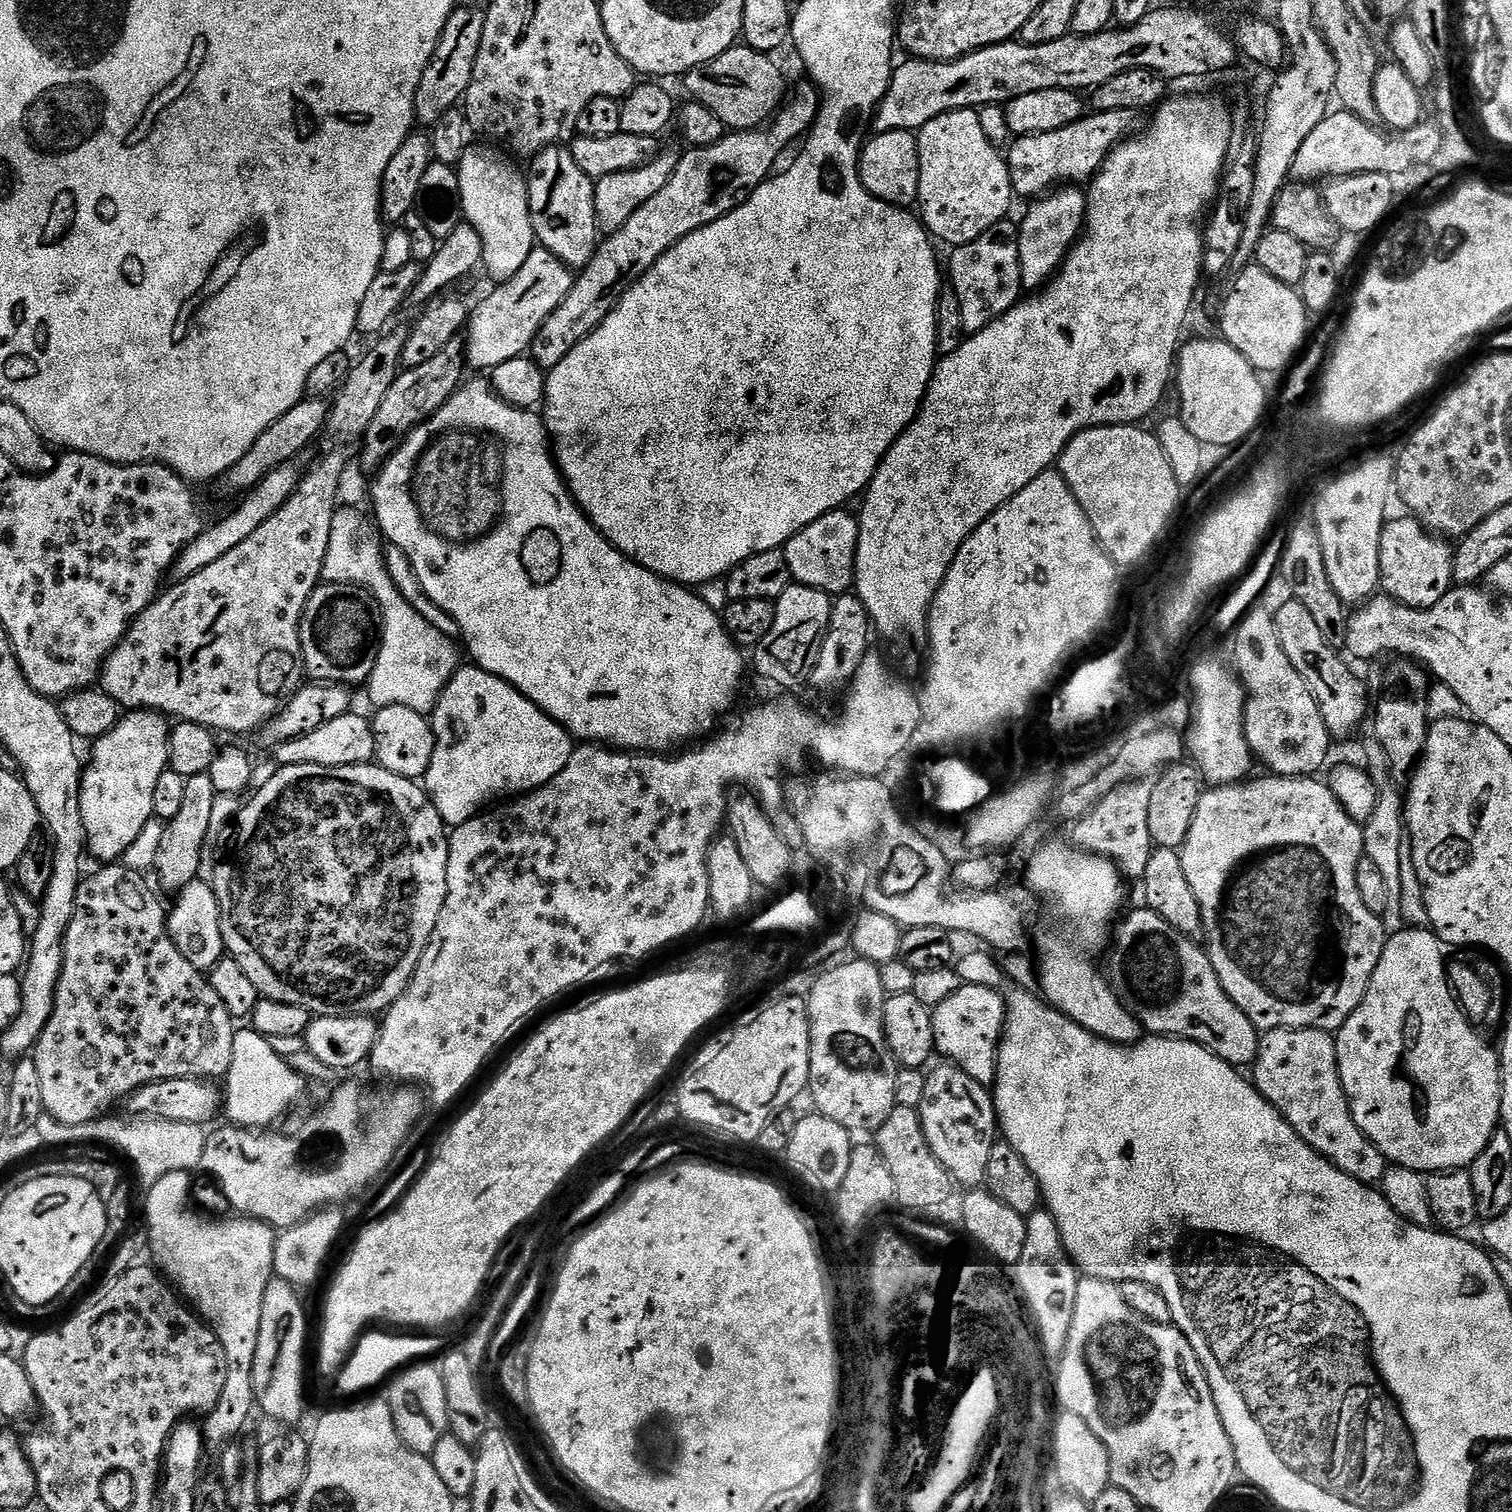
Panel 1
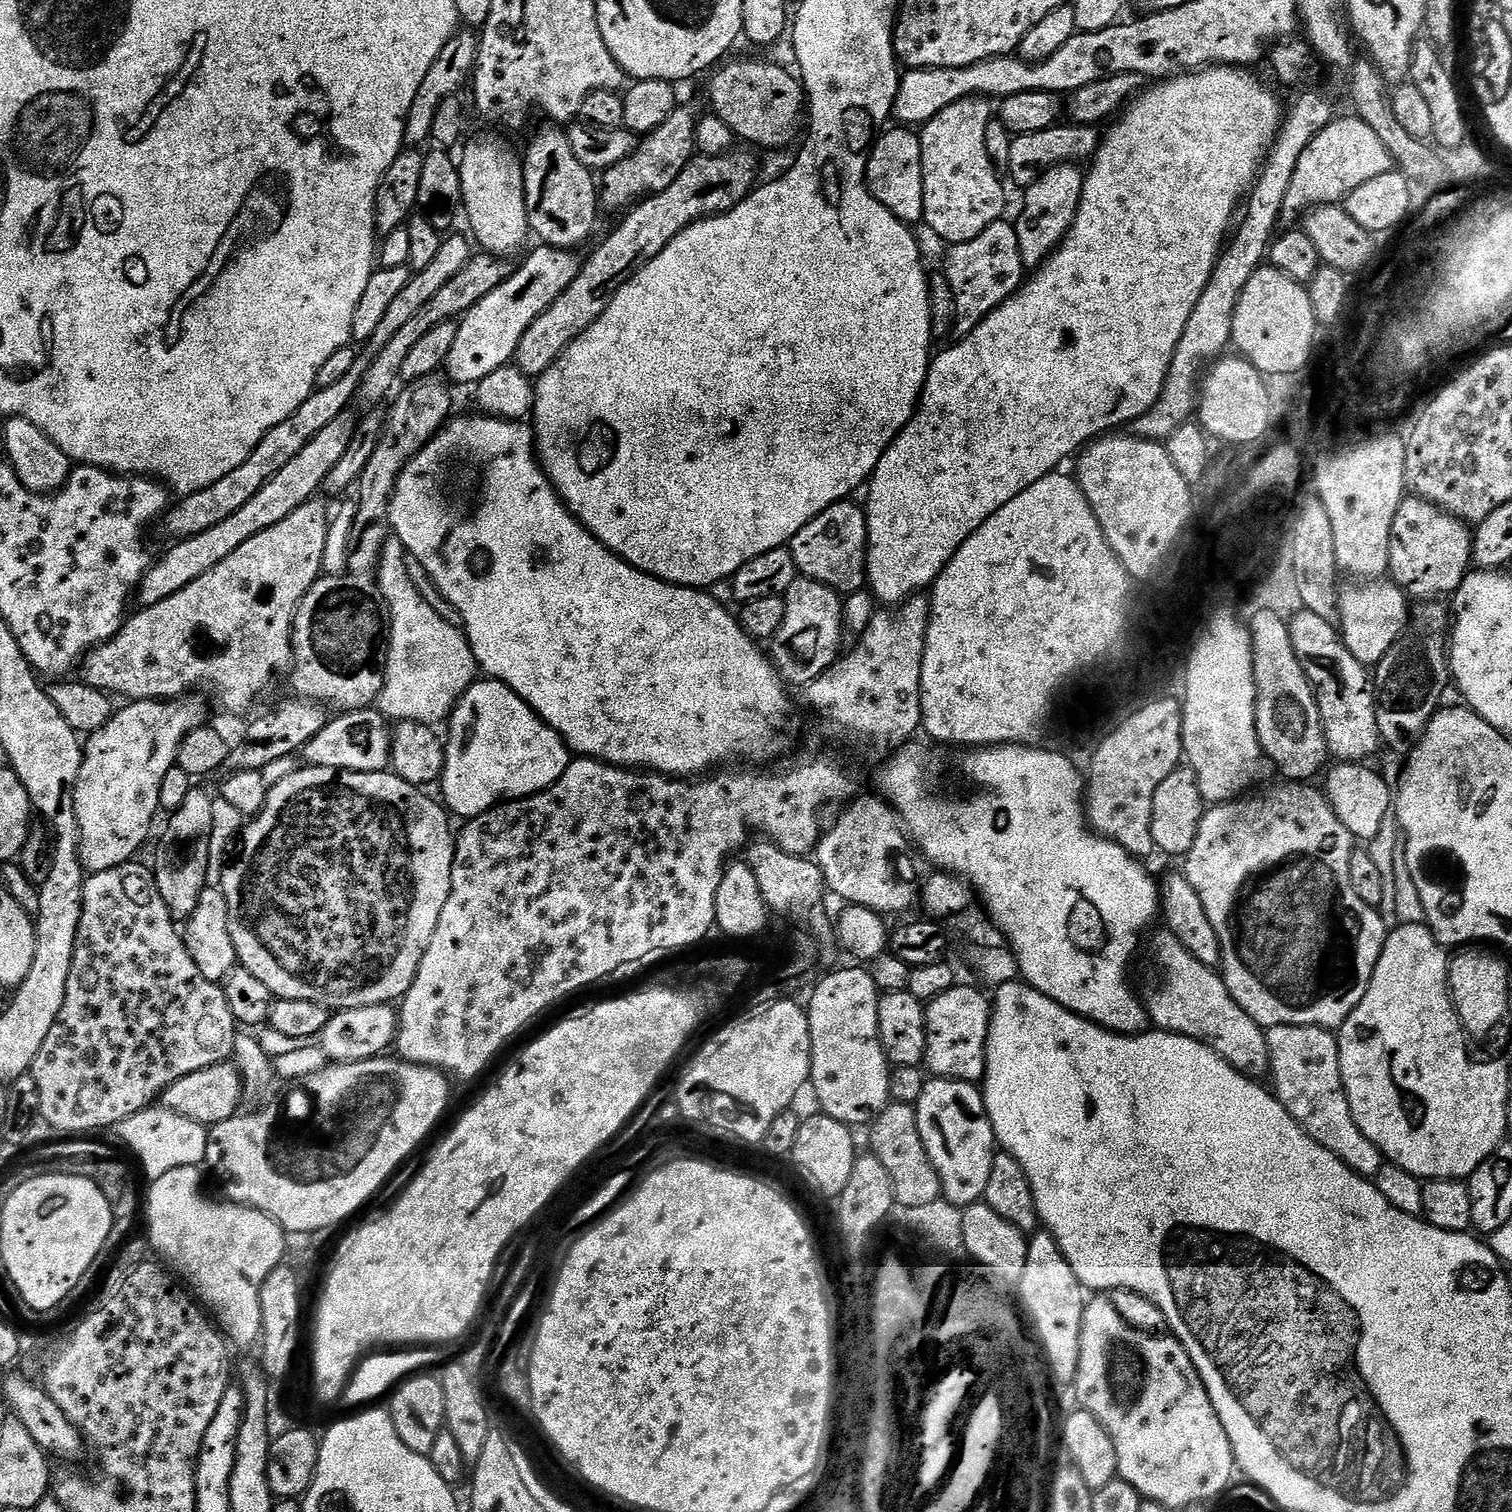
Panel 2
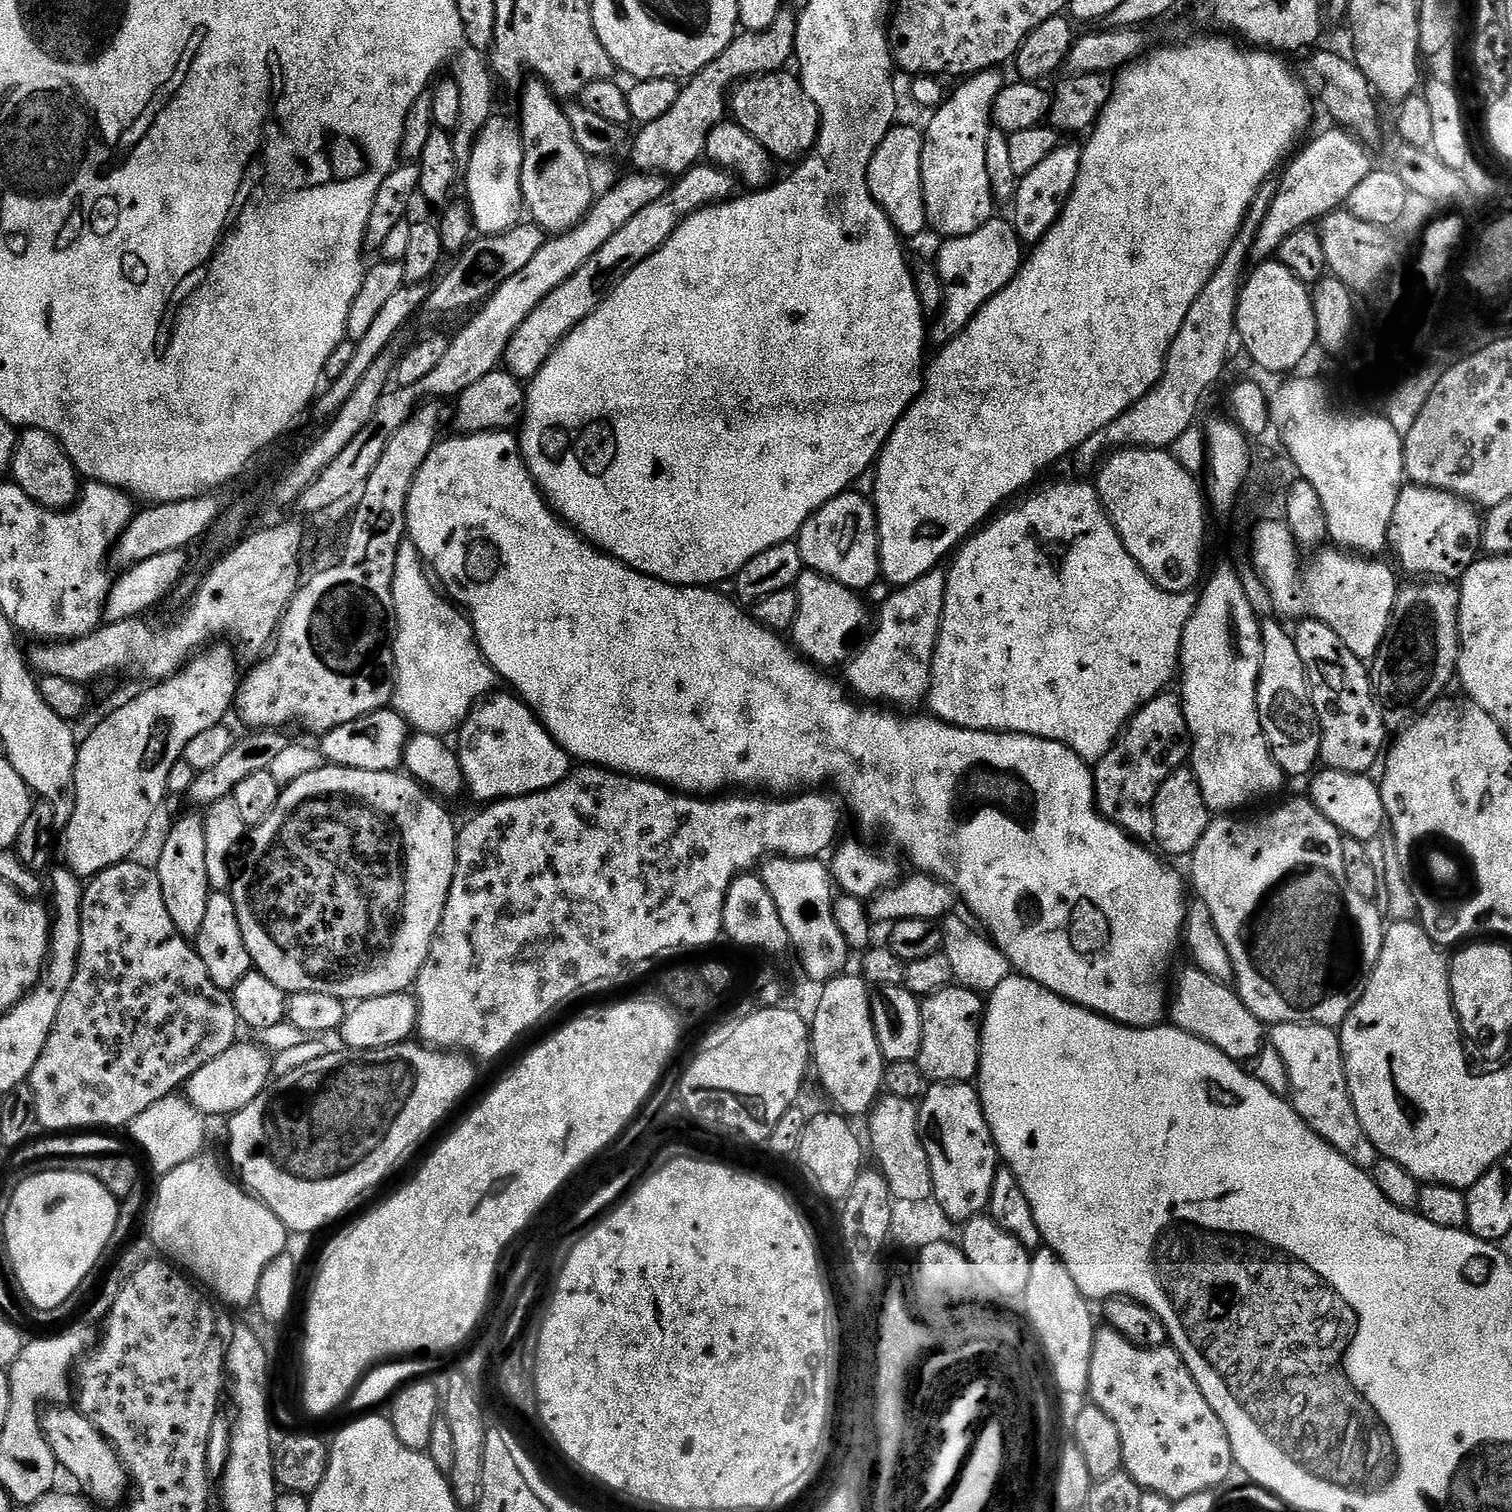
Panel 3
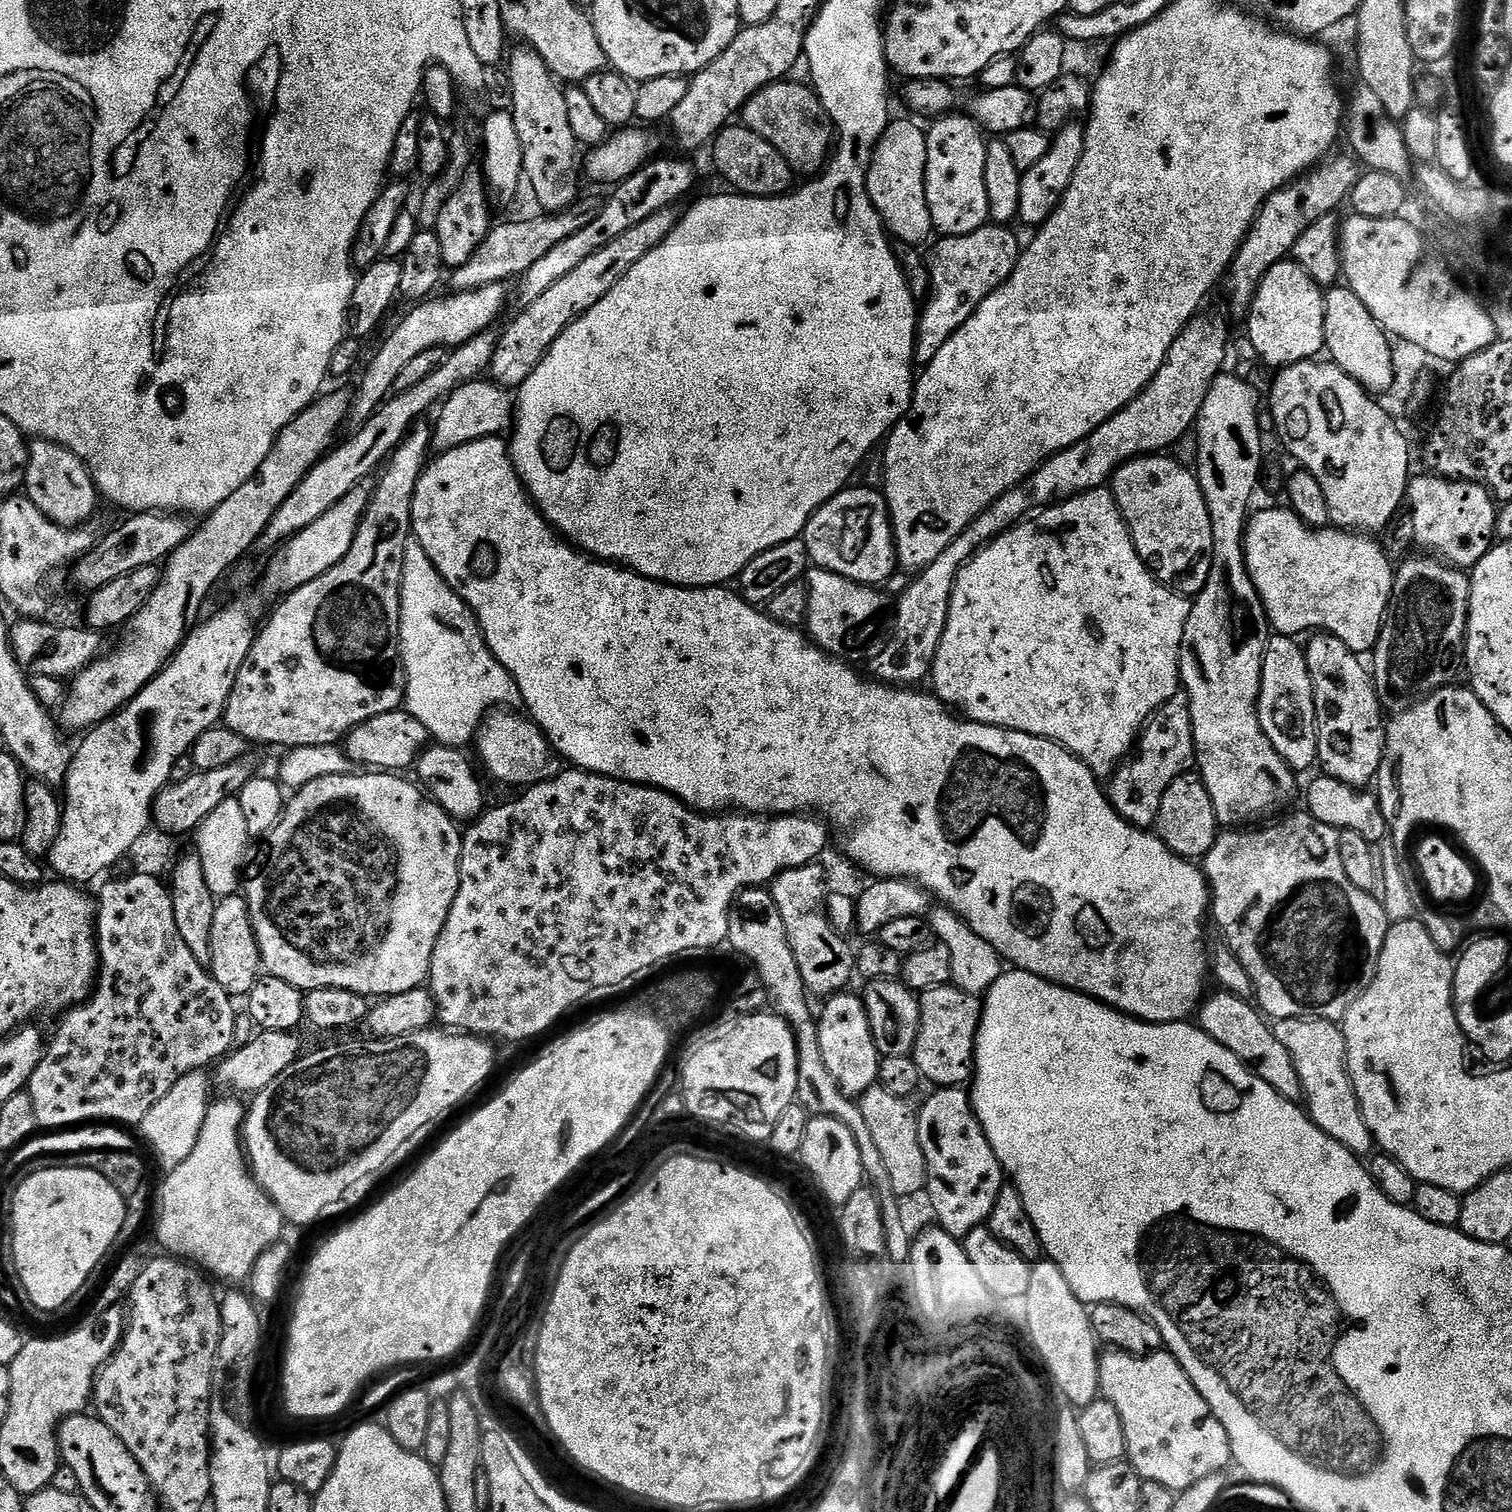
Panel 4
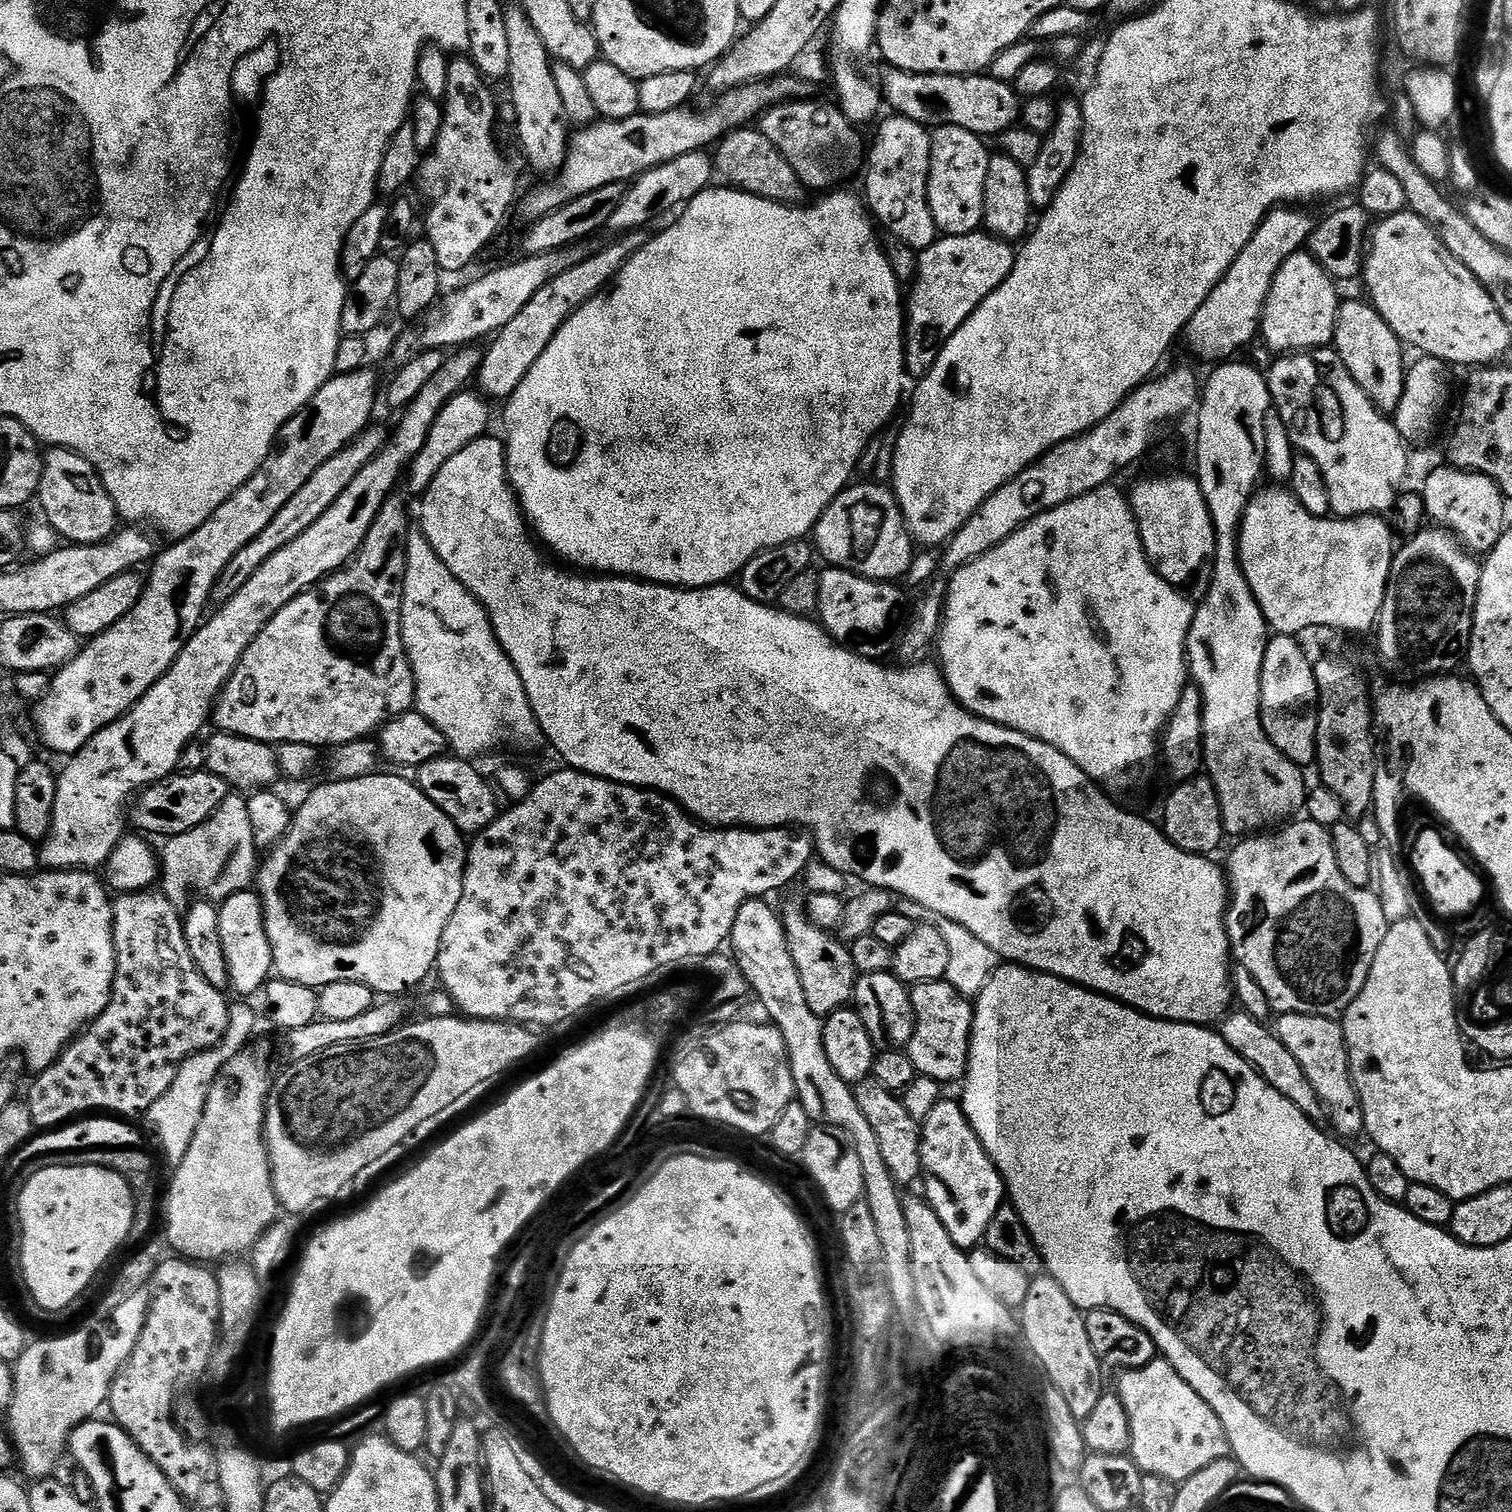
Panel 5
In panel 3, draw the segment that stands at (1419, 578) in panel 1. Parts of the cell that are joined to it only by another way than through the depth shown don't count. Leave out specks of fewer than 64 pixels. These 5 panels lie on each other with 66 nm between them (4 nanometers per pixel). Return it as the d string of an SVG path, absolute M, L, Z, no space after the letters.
M1405 483L1394 506L1391 551L1396 551L1396 560L1409 572L1412 578L1435 578L1440 582L1456 582L1471 564L1475 564L1482 552L1482 516L1477 505L1463 500L1452 492L1427 488L1421 484Z

